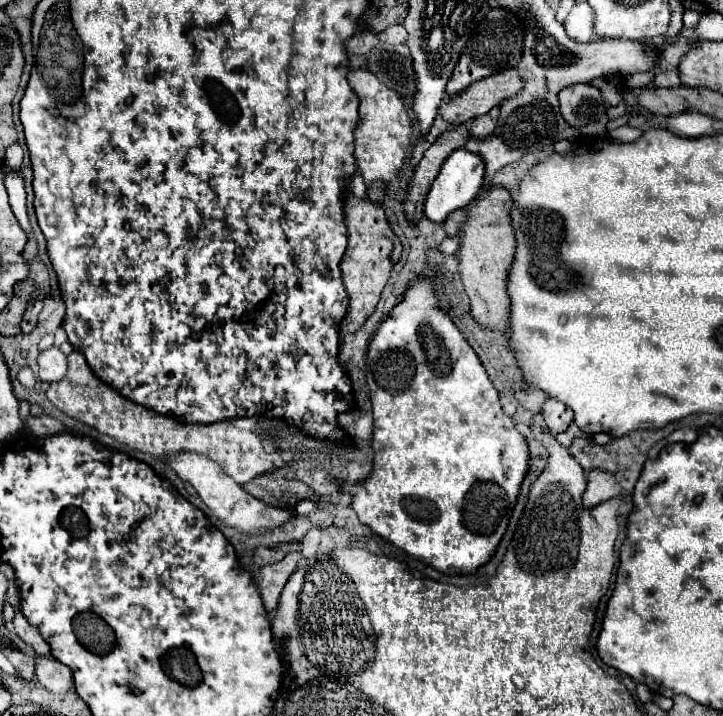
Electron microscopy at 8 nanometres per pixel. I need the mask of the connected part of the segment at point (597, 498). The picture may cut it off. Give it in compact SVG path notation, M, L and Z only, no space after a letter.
M593 469L587 477L587 489L583 493L585 507L597 507L613 497L617 497L623 489L619 487L613 473L603 469Z

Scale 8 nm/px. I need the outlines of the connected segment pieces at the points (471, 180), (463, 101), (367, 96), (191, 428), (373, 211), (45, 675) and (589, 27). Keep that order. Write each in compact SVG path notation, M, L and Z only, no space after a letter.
M467 149L453 151L445 159L439 175L435 177L435 181L429 189L429 195L427 195L427 201L425 201L425 217L441 223L441 221L445 221L445 217L451 211L463 209L467 203L471 203L473 197L477 197L479 189L483 187L483 177L485 177L485 163L483 163L481 155L473 155Z
M505 69L501 73L479 79L469 85L461 95L451 97L439 105L439 115L453 125L463 125L473 117L489 113L495 105L511 99L521 91L523 83L515 69Z
M353 69L349 71L347 79L351 89L359 97L359 123L355 129L355 159L359 173L363 175L367 185L373 181L389 183L399 175L405 161L405 151L409 147L411 135L409 113L397 93L385 87L373 73L365 69Z
M73 351L69 355L69 371L67 375L57 381L51 383L49 391L47 391L47 399L59 407L65 415L83 421L91 427L95 427L101 433L107 433L111 437L115 437L117 441L151 453L155 457L169 457L169 455L177 455L183 451L191 451L191 453L201 453L205 457L209 457L211 461L215 461L217 465L221 465L221 469L233 477L239 485L251 481L253 477L261 475L261 473L269 473L269 471L277 471L287 467L289 463L283 459L283 455L277 453L267 453L261 445L261 441L249 433L249 431L239 431L239 429L229 429L231 421L219 421L219 423L211 423L211 425L189 425L183 423L179 419L167 417L167 415L159 415L143 405L133 403L131 399L125 399L123 395L119 395L119 391L115 391L111 385L103 383L99 377L93 375L93 371L89 369L85 355L81 351Z
M349 195L345 199L343 213L349 229L349 247L341 261L341 273L343 273L345 289L349 293L349 311L341 321L341 337L345 337L347 333L355 333L365 323L365 319L373 313L373 309L379 303L381 291L387 285L391 269L401 257L401 241L393 235L391 227L387 225L385 213L379 203Z
M35 659L35 677L37 681L55 695L65 695L73 687L73 675L71 669L57 659Z
M585 1L573 5L573 9L567 15L563 25L565 25L565 31L569 33L569 37L575 39L575 41L595 39L595 33L593 33L593 9Z

